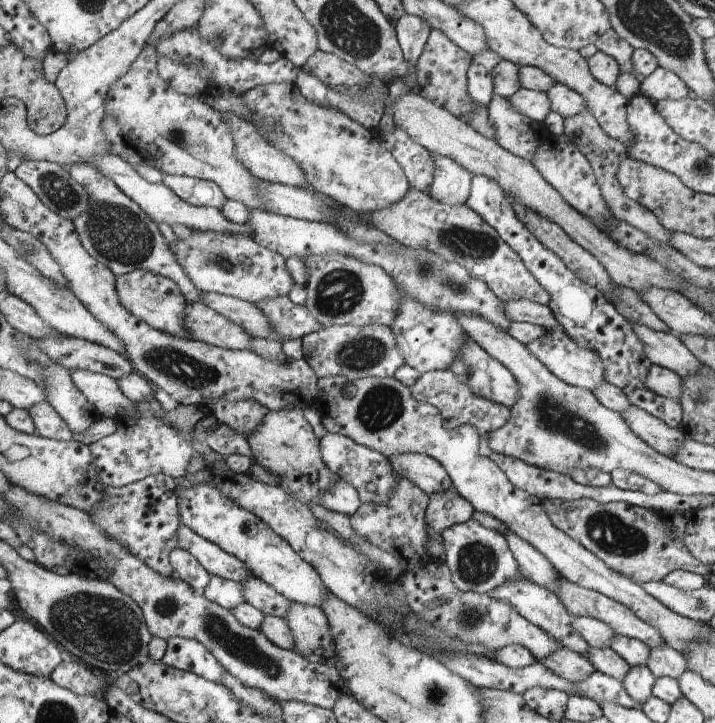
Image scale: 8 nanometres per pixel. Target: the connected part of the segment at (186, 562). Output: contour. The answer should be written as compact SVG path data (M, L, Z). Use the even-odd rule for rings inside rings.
M175 548L171 551L170 561L174 566L174 575L183 579L194 589L202 591L210 583L212 574L209 574L190 552Z

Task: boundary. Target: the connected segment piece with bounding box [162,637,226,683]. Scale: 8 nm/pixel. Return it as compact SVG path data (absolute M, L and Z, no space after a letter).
M173 637L168 640L168 649L162 658L165 664L197 673L207 680L222 682L224 666L200 640L185 637Z

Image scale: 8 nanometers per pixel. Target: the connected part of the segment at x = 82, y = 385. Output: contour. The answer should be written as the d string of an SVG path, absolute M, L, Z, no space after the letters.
M72 371L74 383L94 404L101 417L111 419L119 415L136 415L136 404L129 400L117 380L91 371Z

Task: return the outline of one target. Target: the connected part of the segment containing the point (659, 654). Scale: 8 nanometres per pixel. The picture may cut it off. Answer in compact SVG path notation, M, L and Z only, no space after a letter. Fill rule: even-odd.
M669 644L652 649L648 667L657 678L671 677L677 680L685 674L688 668L686 656Z

